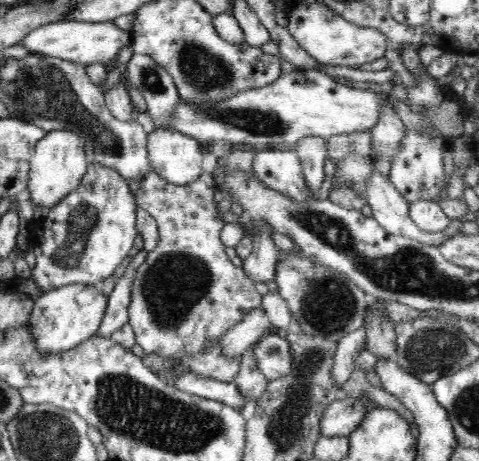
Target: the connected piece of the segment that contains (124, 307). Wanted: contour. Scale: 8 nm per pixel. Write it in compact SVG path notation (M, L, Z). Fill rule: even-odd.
M143 248L139 254L134 256L124 275L120 279L116 279L116 285L109 295L105 315L96 335L110 337L112 332L128 323L130 288L132 288L132 282L134 282L138 268L146 261L148 254L149 252Z

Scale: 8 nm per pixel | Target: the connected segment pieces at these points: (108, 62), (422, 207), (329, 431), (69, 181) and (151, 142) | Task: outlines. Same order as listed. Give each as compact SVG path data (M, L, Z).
M62 19L39 26L21 38L18 43L25 46L30 53L47 54L84 66L102 63L111 68L116 62L120 49L124 46L133 46L133 37L129 32L118 28L113 21L86 22Z
M434 199L412 202L409 207L409 215L414 223L429 235L436 231L443 231L451 223L451 218Z
M342 395L332 402L320 420L320 436L348 436L366 416L367 406L360 400Z
M54 130L47 132L42 141L34 148L30 158L30 180L26 197L32 200L39 210L42 207L50 210L56 207L68 194L80 186L82 178L88 171L85 156L86 138L82 134L68 130Z
M154 130L148 136L147 152L149 166L169 184L190 184L204 172L201 142L179 131Z

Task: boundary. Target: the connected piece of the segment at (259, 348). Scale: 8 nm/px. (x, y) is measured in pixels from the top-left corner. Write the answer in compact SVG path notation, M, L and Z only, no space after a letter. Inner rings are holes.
M269 332L264 334L254 346L256 365L269 381L282 378L292 370L292 353L288 339L282 334Z

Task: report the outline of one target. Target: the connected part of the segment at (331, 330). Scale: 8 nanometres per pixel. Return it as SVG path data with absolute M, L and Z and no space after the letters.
M281 250L274 279L278 286L277 292L280 293L280 296L284 298L286 303L288 303L288 307L290 307L293 325L297 328L297 331L326 337L331 341L338 342L349 332L354 332L363 325L371 297L360 287L356 286L356 283L346 275L310 260L302 253L302 250L295 251L294 253Z

